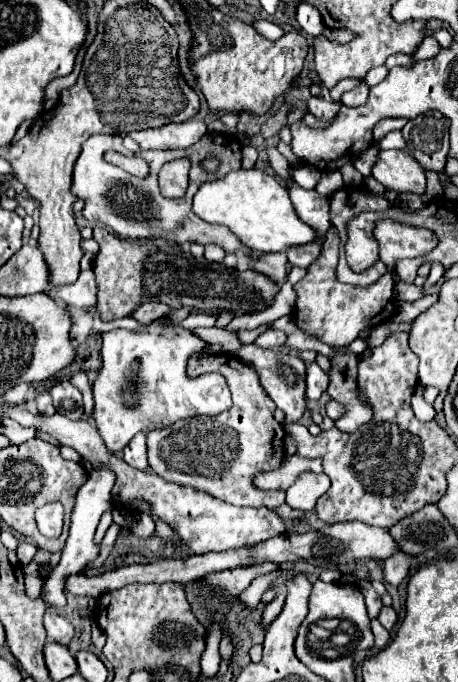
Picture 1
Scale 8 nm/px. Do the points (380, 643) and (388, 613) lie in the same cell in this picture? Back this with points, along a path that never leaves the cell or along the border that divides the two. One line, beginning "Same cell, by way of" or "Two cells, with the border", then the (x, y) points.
Two cells, with the border (377, 618), (378, 620), (380, 620), (380, 624), (382, 624), (382, 626), (386, 628), (388, 632), (390, 632)

